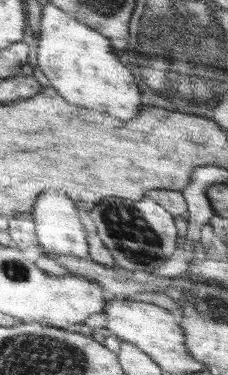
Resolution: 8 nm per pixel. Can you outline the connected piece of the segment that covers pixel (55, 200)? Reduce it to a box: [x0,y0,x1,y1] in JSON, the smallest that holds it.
[33,190,90,258]

